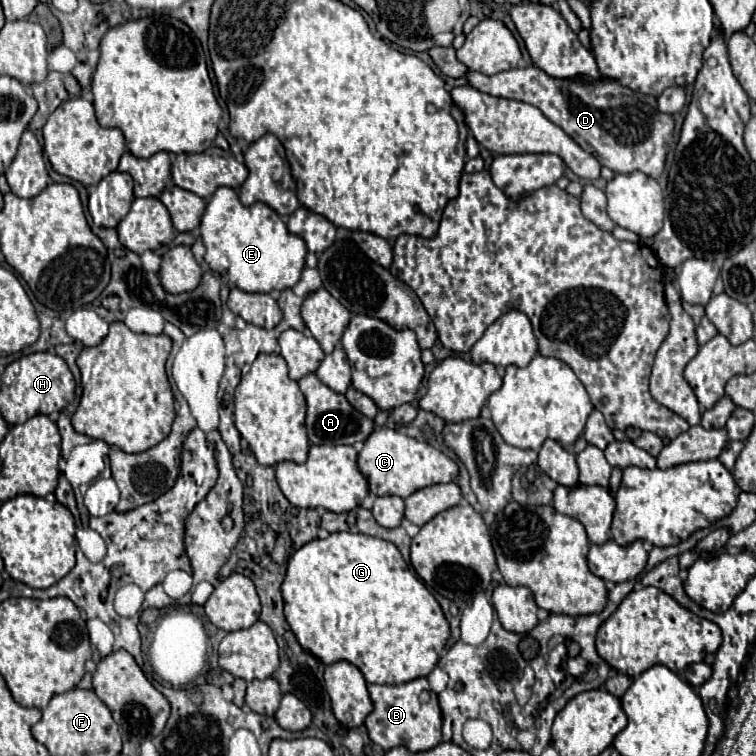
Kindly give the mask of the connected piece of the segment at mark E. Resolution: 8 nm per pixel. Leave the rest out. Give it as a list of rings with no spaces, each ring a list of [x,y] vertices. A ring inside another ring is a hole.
[[[218,187],[214,191],[202,215],[200,231],[206,247],[204,261],[212,271],[218,271],[230,285],[242,291],[270,293],[272,289],[290,289],[302,275],[308,253],[306,243],[294,237],[280,215],[266,203],[244,207],[232,187]]]

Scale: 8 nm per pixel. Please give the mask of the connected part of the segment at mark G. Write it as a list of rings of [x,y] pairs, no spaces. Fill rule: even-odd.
[[[346,531],[330,533],[326,539],[314,539],[310,543],[306,543],[304,547],[300,547],[288,559],[288,571],[286,571],[286,577],[284,577],[284,583],[282,583],[282,599],[284,599],[286,619],[290,623],[292,633],[298,637],[302,649],[314,653],[318,659],[322,659],[328,665],[336,663],[336,661],[348,661],[348,663],[356,665],[362,671],[362,675],[368,683],[398,685],[398,683],[406,683],[406,681],[412,681],[412,679],[418,679],[418,677],[426,677],[434,669],[434,665],[438,663],[440,651],[444,649],[444,643],[450,635],[450,627],[448,627],[448,621],[442,613],[442,607],[438,605],[434,595],[424,587],[424,583],[410,571],[410,567],[402,559],[400,551],[396,549],[396,545],[390,543],[390,541],[378,539],[378,537],[364,535],[364,533],[346,533]]]

